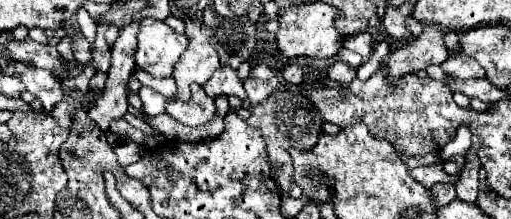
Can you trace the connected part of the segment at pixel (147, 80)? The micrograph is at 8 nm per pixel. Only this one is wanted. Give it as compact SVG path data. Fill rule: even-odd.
M136 67L134 69L134 75L136 75L136 79L140 81L140 83L144 83L146 87L152 87L152 89L156 89L156 91L160 91L164 97L172 97L174 95L174 91L176 91L176 83L174 83L174 79L172 77L166 77L166 79L154 79L154 77L150 77L150 73L144 73L144 71L140 71L140 67Z

